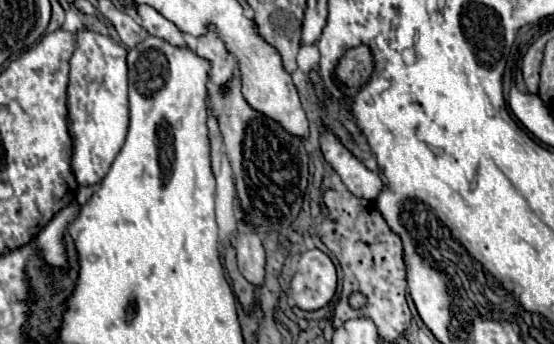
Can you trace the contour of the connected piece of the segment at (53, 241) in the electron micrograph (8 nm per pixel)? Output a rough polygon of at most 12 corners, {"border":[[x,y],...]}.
{"border":[[76,203],[56,213],[36,237],[45,263],[66,272],[62,235],[78,213]]}

